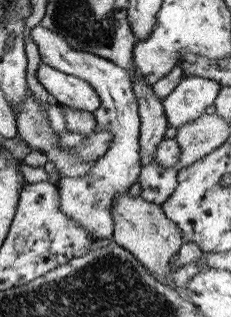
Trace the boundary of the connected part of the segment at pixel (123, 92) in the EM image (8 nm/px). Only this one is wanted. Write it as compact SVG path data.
M41 24L33 26L29 30L29 36L37 46L41 64L89 83L89 87L101 101L98 108L92 111L92 115L97 129L109 132L113 136L108 149L95 160L87 174L79 178L60 177L55 185L59 198L57 204L61 212L77 221L95 241L112 236L111 206L121 194L127 194L129 186L136 182L141 167L138 155L138 109L133 90L129 86L129 76L123 68L118 68L105 58L71 48L64 38L47 30Z

